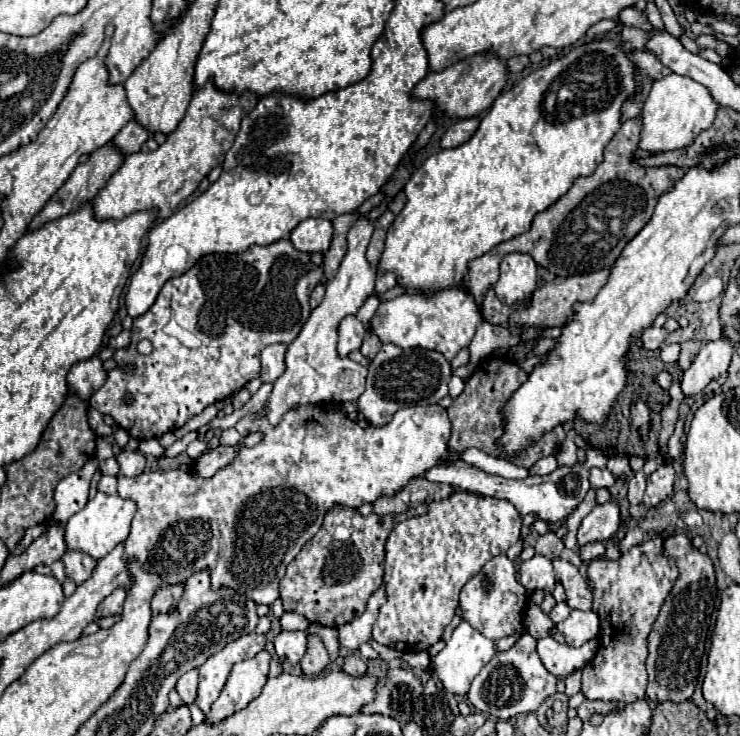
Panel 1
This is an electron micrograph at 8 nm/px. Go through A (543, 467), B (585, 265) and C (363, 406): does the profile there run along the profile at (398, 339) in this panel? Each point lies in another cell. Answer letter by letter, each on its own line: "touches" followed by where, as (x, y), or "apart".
A: apart
B: touches (472, 296)
C: touches (419, 346)

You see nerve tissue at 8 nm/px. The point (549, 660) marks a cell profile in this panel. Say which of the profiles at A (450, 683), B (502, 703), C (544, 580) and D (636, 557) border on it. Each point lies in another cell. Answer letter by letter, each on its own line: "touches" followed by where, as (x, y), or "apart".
A: apart
B: touches (544, 664)
C: apart
D: touches (594, 655)

